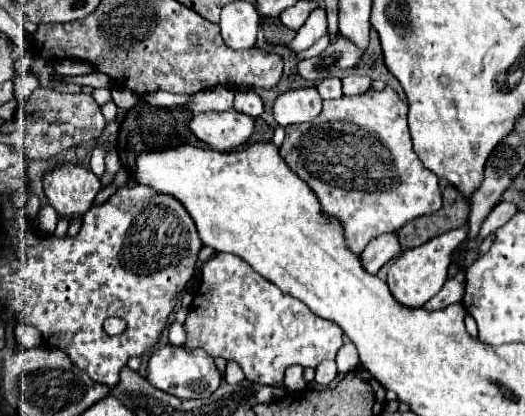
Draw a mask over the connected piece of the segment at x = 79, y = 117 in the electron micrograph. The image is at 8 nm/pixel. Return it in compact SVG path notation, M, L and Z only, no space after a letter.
M35 89L27 103L21 103L17 111L17 129L25 131L23 155L29 159L51 159L61 151L67 151L75 145L95 141L103 135L107 121L101 115L99 105L95 105L91 95L79 93L59 93L51 89Z

